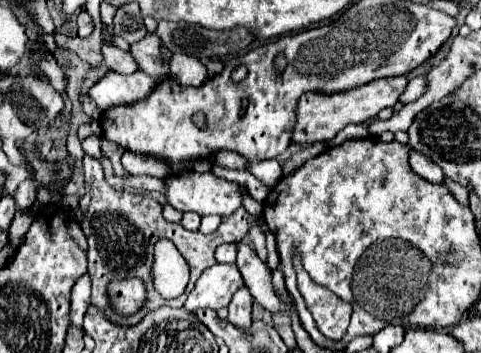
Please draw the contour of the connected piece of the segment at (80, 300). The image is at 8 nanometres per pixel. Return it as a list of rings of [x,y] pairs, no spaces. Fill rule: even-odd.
[[[86,271],[72,287],[72,311],[70,311],[72,325],[82,327],[82,317],[88,311],[88,307],[90,307],[90,275]]]

